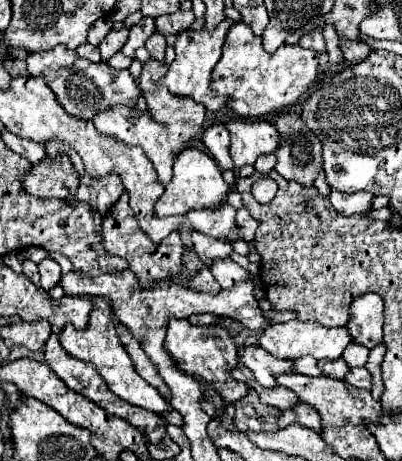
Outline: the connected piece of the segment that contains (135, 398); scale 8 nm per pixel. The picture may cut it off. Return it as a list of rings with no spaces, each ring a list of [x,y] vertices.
[[[96,297],[94,299],[92,313],[90,313],[86,329],[76,331],[72,323],[64,325],[64,329],[60,331],[60,343],[66,349],[66,353],[70,353],[72,357],[88,361],[88,363],[94,363],[96,369],[98,369],[98,373],[102,375],[102,379],[108,383],[108,387],[118,397],[122,397],[124,401],[128,401],[130,405],[136,405],[136,407],[142,407],[142,409],[148,409],[148,411],[154,411],[154,413],[162,413],[166,409],[172,409],[164,401],[164,397],[158,393],[158,389],[150,387],[142,377],[136,375],[132,363],[128,361],[130,357],[124,353],[122,343],[118,341],[118,335],[116,335],[114,323],[112,323],[112,307],[110,307],[110,303],[104,297]]]

